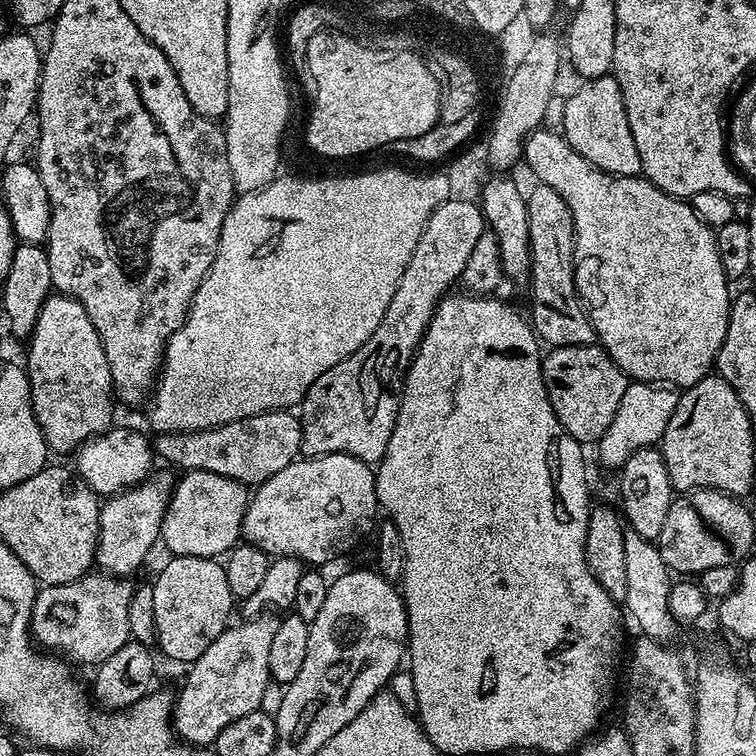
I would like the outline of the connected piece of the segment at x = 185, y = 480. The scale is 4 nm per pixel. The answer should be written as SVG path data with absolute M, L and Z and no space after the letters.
M185 471L179 481L175 481L174 487L168 497L168 509L164 515L164 521L160 527L160 540L169 548L172 556L207 556L220 558L229 551L230 544L224 540L235 541L241 535L244 527L244 515L248 509L250 492L243 484L230 478L222 478L222 474L210 474L209 472Z

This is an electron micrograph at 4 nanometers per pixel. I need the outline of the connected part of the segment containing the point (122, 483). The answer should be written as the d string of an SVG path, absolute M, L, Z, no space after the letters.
M113 426L93 440L87 440L75 453L74 459L74 468L80 477L96 491L97 496L107 498L149 479L154 448L142 433L127 432L124 428Z

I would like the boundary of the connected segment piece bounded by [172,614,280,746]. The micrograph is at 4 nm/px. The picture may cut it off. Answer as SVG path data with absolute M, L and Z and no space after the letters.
M261 614L245 619L245 624L229 626L225 628L210 646L196 660L192 661L187 669L188 677L184 680L184 685L180 688L180 696L175 697L172 722L176 729L179 739L185 744L193 746L212 746L215 745L218 734L234 722L234 718L242 718L242 714L250 714L261 707L264 695L268 692L270 677L268 667L270 666L270 645L274 639L274 634L278 631L280 620L272 617L272 614Z

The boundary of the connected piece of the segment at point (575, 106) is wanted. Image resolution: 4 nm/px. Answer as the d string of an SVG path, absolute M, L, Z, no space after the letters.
M607 74L580 85L564 104L562 135L568 139L569 146L578 150L586 162L611 176L641 175L638 146L634 146L634 134L630 134L630 122L626 118L626 106L617 80Z

